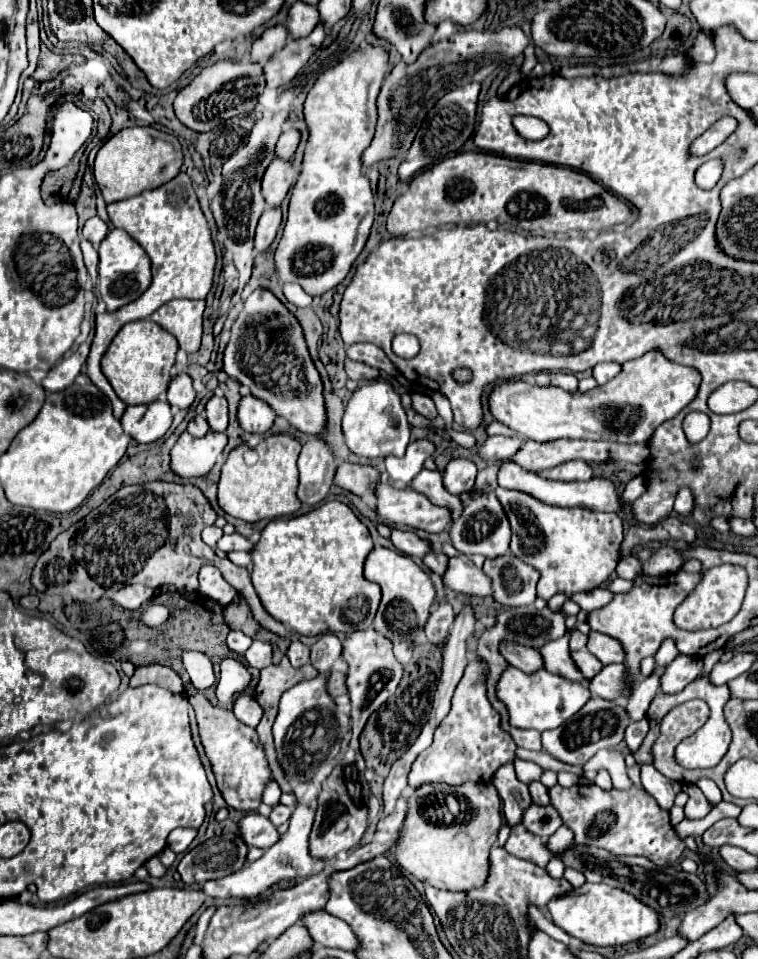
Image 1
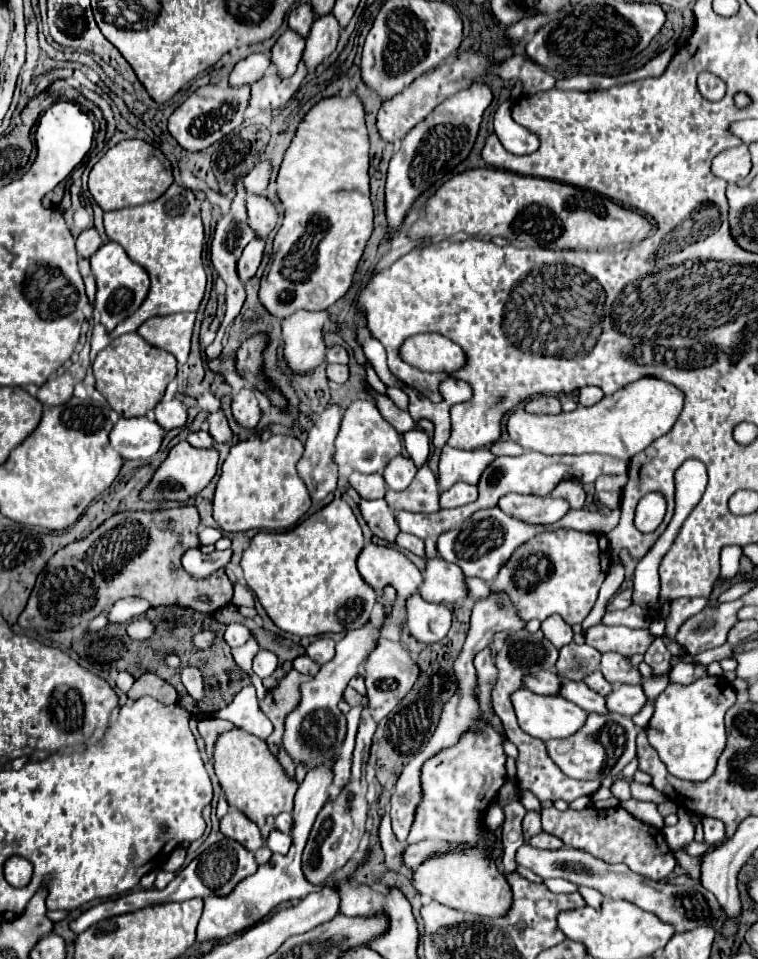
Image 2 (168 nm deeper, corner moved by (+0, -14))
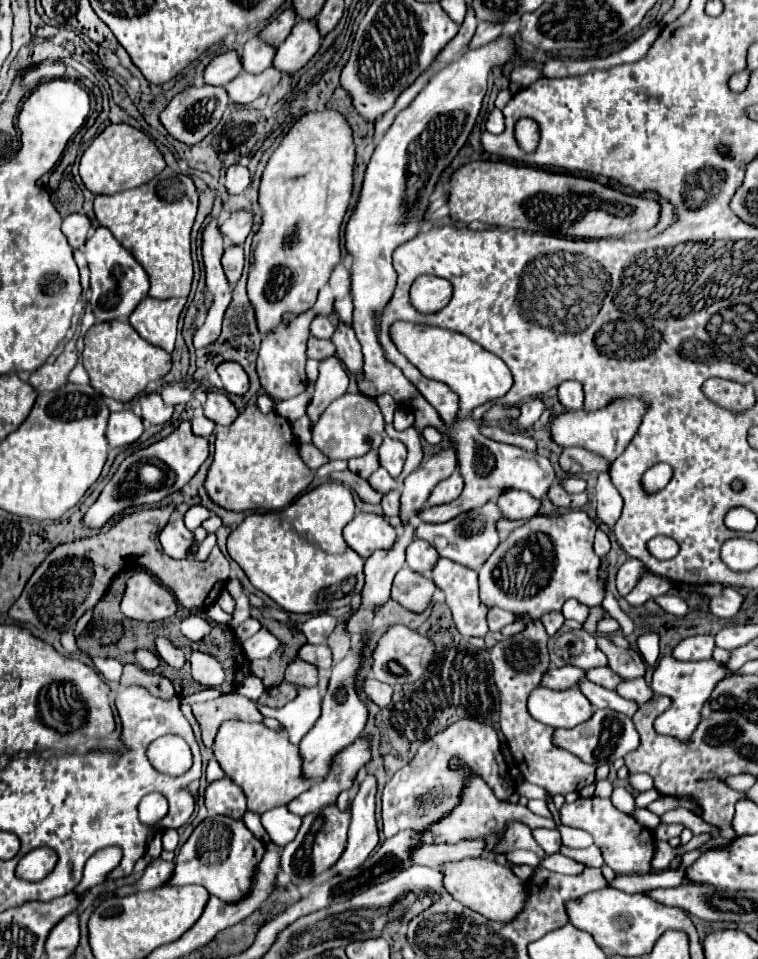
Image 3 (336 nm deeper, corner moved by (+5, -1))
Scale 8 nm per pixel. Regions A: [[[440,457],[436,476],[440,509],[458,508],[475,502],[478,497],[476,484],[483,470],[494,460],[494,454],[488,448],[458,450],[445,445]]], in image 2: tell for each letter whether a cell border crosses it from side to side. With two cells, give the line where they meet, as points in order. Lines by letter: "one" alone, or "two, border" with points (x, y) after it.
A: two, border (475, 485), (464, 481), (457, 481), (440, 493)

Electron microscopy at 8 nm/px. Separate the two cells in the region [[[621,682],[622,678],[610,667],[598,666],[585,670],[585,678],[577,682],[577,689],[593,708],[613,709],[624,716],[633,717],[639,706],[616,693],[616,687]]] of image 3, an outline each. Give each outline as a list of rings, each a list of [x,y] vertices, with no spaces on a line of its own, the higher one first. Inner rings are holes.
[[[607,666],[592,667],[585,670],[585,678],[611,690],[616,690],[617,685],[622,682],[622,678]]]
[[[582,678],[580,682],[577,682],[577,689],[588,699],[593,708],[613,709],[628,717],[633,717],[638,711],[639,706],[634,701],[623,699],[615,690],[605,689],[589,681],[588,678]]]

